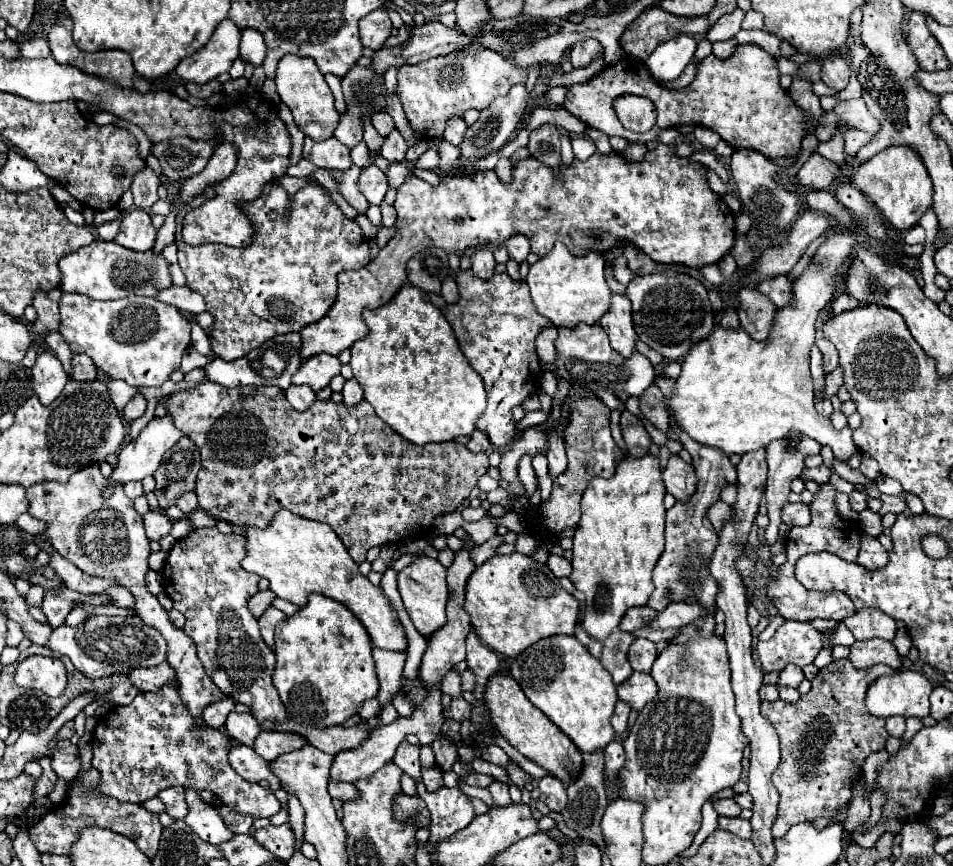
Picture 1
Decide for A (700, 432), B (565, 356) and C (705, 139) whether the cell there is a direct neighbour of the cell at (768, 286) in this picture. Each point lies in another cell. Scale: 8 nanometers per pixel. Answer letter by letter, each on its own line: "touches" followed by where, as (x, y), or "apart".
A: touches (792, 298)
B: apart
C: apart

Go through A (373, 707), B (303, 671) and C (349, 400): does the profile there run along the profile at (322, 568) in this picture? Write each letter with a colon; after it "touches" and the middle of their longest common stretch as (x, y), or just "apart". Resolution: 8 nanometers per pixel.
A: apart
B: touches (344, 607)
C: apart

